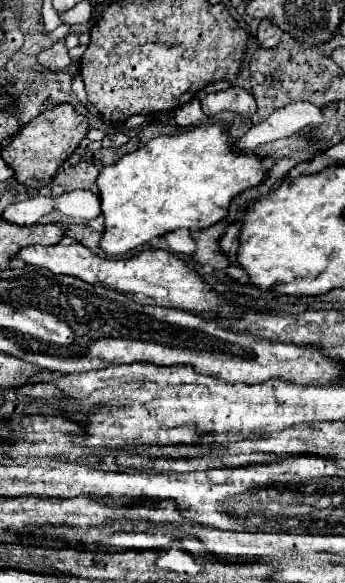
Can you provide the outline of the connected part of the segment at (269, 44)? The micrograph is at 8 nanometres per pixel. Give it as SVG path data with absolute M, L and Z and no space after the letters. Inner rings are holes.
M261 20L259 30L257 30L257 40L261 42L263 48L275 48L281 42L281 28L275 26L271 20Z

